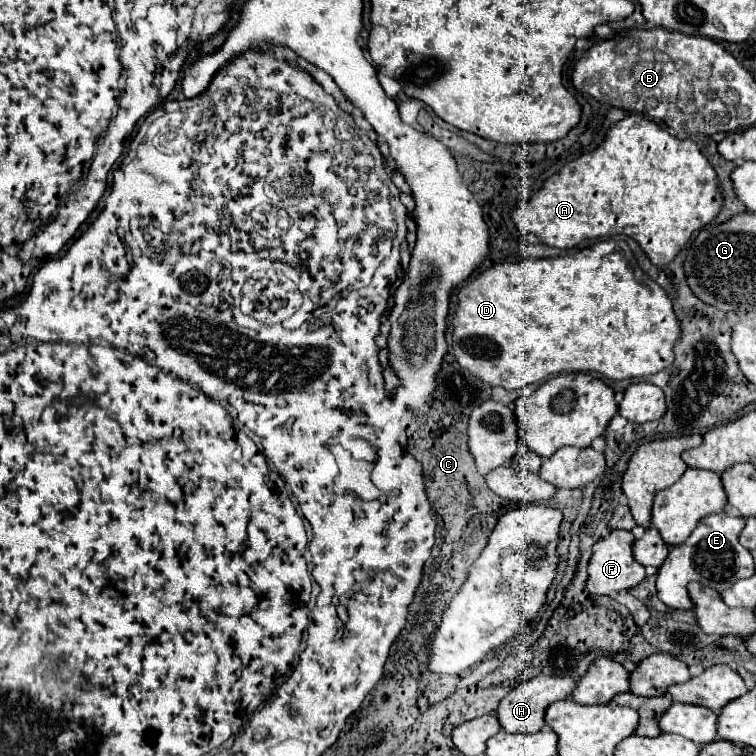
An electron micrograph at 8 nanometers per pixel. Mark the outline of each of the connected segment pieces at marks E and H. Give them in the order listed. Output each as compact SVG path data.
M725 512L721 514L709 514L699 520L691 536L681 542L679 546L673 546L669 550L669 556L657 570L657 596L663 604L669 608L683 608L691 610L691 598L687 598L687 584L697 580L703 586L709 586L713 590L727 590L727 586L733 586L741 578L749 578L755 574L753 556L747 548L743 548L737 540L739 530L743 530L745 518L741 516L729 516Z
M535 676L519 686L515 686L497 706L497 720L505 732L537 732L543 728L543 708L547 708L555 700L565 700L571 696L571 690L575 688L573 678L561 678L561 676Z

